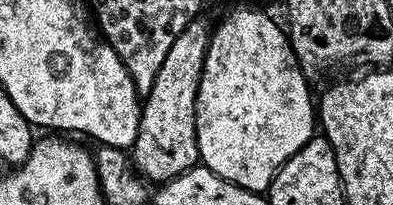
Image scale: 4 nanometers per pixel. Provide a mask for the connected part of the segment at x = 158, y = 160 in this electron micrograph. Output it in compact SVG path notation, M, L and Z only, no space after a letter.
M204 18L190 21L186 30L174 38L174 46L170 46L166 53L166 62L162 62L162 70L158 70L150 94L143 97L140 129L138 138L132 141L130 160L149 181L173 180L186 170L197 167L200 151L196 141L196 95L209 35L210 24Z

